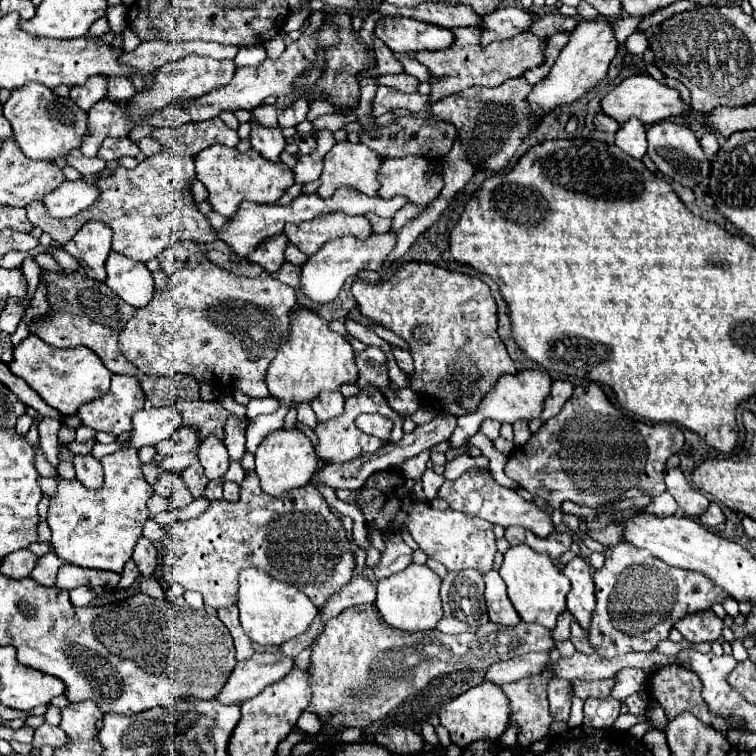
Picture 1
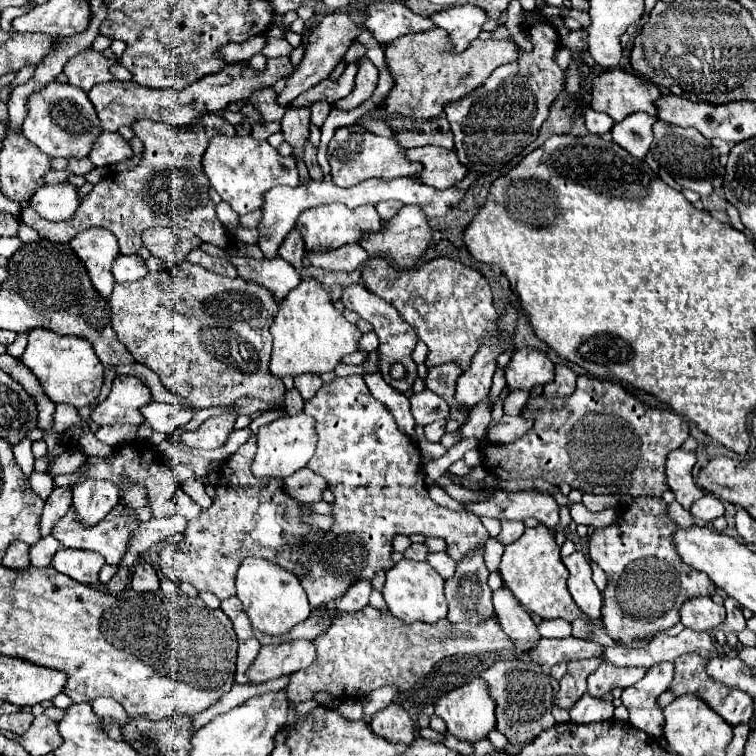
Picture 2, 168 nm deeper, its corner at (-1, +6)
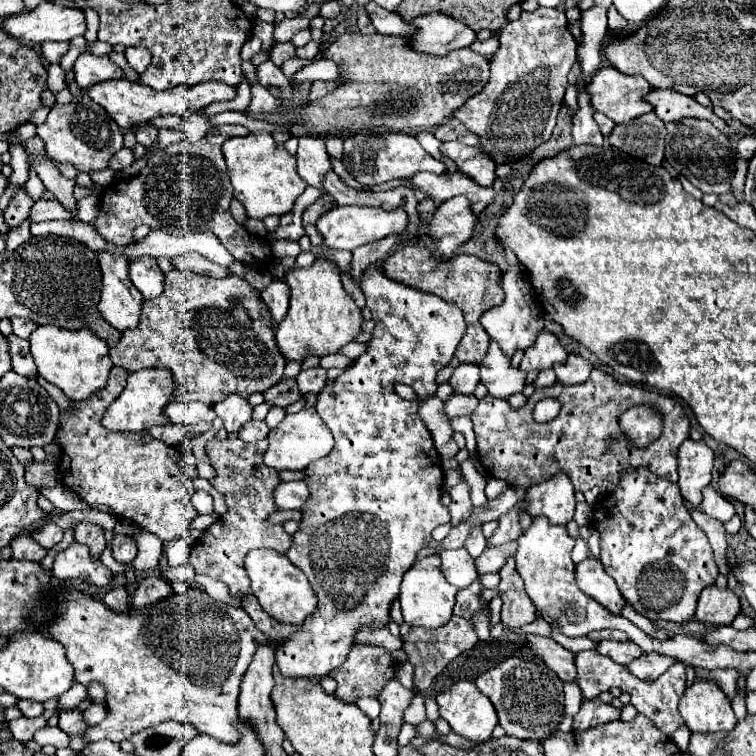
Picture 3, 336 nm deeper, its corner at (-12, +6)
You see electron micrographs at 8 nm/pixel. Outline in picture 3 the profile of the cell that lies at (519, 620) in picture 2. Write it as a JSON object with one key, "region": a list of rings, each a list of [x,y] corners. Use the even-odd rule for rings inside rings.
{"region":[[[530,634],[530,636],[526,636],[526,640],[530,642],[532,650],[546,662],[546,666],[550,670],[556,672],[556,676],[562,682],[576,682],[574,654],[570,650],[566,650],[564,646],[560,646],[552,638],[544,638],[544,636]]]}

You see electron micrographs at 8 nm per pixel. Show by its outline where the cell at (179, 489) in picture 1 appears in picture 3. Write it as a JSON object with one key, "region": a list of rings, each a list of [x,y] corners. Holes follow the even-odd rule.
{"region":[[[116,366],[104,390],[94,392],[92,398],[74,402],[68,410],[60,410],[56,440],[62,448],[62,482],[90,506],[108,506],[114,516],[138,524],[156,534],[162,542],[170,542],[184,536],[196,518],[192,506],[194,484],[182,472],[174,446],[152,438],[148,432],[116,434],[104,430],[100,424],[106,408],[124,390],[126,378],[128,372]]]}

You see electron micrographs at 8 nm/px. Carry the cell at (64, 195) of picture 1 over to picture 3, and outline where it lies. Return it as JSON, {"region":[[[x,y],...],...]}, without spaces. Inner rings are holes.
{"region":[[[40,198],[38,202],[34,202],[30,216],[30,222],[44,222],[44,220],[68,220],[68,212],[64,210],[64,206],[60,206],[60,202],[56,202],[54,198],[44,200]]]}

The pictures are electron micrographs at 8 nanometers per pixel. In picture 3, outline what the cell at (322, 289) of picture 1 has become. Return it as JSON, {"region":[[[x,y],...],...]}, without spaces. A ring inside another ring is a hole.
{"region":[[[456,196],[442,202],[430,220],[430,238],[434,240],[440,256],[452,256],[452,252],[472,238],[476,226],[476,214],[466,196]]]}

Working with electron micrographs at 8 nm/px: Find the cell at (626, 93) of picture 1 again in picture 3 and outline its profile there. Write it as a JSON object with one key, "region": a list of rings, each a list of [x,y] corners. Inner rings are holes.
{"region":[[[602,68],[594,72],[584,90],[590,94],[592,108],[616,124],[652,112],[652,106],[644,102],[644,94],[648,94],[652,86],[648,86],[642,76],[626,76],[614,68]]]}

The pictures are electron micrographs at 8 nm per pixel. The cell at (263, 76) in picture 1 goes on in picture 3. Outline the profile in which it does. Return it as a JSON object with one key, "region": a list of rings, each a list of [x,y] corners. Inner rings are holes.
{"region":[[[126,78],[122,80],[106,80],[100,82],[96,86],[86,88],[86,94],[98,102],[114,120],[120,128],[130,128],[142,122],[148,122],[156,116],[164,116],[164,114],[178,114],[182,118],[188,118],[190,114],[194,114],[196,110],[212,104],[212,102],[220,102],[220,100],[232,100],[236,96],[236,90],[224,86],[222,82],[202,82],[196,86],[176,86],[172,90],[166,92],[156,92],[146,84],[140,82],[130,82]]]}

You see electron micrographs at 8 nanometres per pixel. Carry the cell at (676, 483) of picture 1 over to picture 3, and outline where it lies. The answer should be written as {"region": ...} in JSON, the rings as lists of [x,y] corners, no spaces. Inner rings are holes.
{"region":[[[686,440],[678,448],[678,486],[682,496],[700,508],[702,490],[710,484],[712,478],[714,452],[704,442]]]}

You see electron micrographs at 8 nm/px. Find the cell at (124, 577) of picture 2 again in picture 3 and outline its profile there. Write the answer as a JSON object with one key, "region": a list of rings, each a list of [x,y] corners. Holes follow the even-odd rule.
{"region":[[[118,586],[118,588],[112,588],[110,592],[104,594],[102,598],[102,604],[108,608],[108,610],[114,610],[118,614],[130,614],[130,602],[128,602],[128,592],[124,586]]]}

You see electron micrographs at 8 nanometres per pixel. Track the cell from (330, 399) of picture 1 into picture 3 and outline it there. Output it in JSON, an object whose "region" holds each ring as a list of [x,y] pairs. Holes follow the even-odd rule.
{"region":[[[322,366],[302,370],[298,374],[298,388],[300,388],[302,394],[308,394],[308,392],[318,394],[324,386],[326,386],[326,370]]]}

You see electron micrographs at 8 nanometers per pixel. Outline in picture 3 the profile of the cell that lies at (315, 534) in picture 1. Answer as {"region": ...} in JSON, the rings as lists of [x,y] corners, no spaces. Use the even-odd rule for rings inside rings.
{"region":[[[212,438],[206,442],[206,454],[210,458],[212,468],[216,470],[216,476],[210,480],[210,484],[226,498],[228,512],[222,518],[218,518],[202,534],[200,540],[194,542],[188,562],[194,566],[198,574],[206,574],[228,584],[236,600],[240,600],[242,594],[248,592],[250,588],[248,574],[244,570],[246,554],[254,548],[274,548],[276,552],[286,554],[292,540],[292,536],[286,534],[280,524],[276,526],[268,524],[268,514],[276,510],[276,506],[272,506],[272,490],[280,484],[280,478],[276,470],[264,466],[262,462],[266,448],[268,448],[266,440],[246,444],[238,438],[234,440]]]}

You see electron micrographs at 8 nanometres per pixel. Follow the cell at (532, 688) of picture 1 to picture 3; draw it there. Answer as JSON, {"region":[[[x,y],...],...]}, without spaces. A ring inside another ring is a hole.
{"region":[[[518,656],[506,658],[498,666],[478,674],[474,678],[474,684],[494,704],[498,724],[506,730],[508,736],[542,742],[558,728],[562,720],[564,714],[562,682],[560,678],[556,678],[556,674],[552,674],[546,666],[538,662],[524,660]]]}

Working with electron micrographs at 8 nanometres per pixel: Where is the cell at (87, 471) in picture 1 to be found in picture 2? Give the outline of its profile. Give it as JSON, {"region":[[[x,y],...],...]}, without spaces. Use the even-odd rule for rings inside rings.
{"region":[[[87,478],[73,486],[73,506],[85,524],[99,522],[119,504],[119,488],[109,480]]]}

